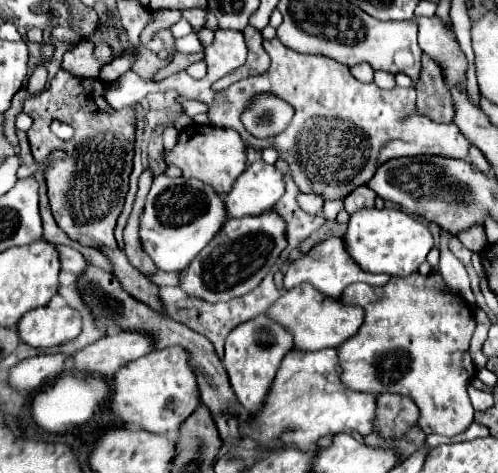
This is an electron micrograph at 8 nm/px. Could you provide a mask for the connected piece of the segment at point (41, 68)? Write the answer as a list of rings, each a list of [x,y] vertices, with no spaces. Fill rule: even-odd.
[[[41,63],[38,65],[32,75],[27,80],[27,88],[31,93],[35,93],[44,89],[47,82],[48,71],[44,65]]]

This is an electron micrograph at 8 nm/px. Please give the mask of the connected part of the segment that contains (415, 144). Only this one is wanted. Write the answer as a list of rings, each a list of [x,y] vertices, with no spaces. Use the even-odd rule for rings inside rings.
[[[217,29],[215,31],[215,41],[211,47],[205,49],[205,63],[207,63],[207,75],[201,81],[191,79],[185,71],[175,73],[171,77],[167,77],[165,81],[161,81],[161,91],[173,89],[177,91],[183,99],[195,99],[195,101],[203,101],[209,105],[209,119],[211,125],[215,127],[231,127],[235,131],[239,131],[241,139],[245,141],[247,147],[255,147],[255,149],[265,149],[265,147],[277,147],[281,159],[285,159],[289,163],[291,169],[291,177],[297,183],[297,187],[301,189],[301,193],[319,193],[325,199],[343,199],[347,197],[355,187],[365,185],[375,169],[379,167],[379,151],[393,139],[401,139],[403,141],[403,155],[391,155],[393,157],[415,157],[415,155],[439,155],[439,157],[455,157],[455,159],[465,159],[469,153],[471,143],[461,135],[461,131],[453,125],[439,125],[435,121],[431,121],[429,117],[419,117],[413,111],[415,105],[415,89],[379,89],[375,83],[359,83],[351,73],[347,65],[341,65],[329,57],[323,55],[303,55],[297,53],[289,47],[285,47],[277,37],[271,41],[265,41],[265,51],[271,57],[271,67],[267,73],[251,77],[251,79],[243,79],[239,83],[233,83],[229,89],[221,91],[221,93],[213,93],[211,85],[213,81],[217,81],[225,75],[231,73],[246,62],[247,47],[244,35],[241,31],[233,31],[233,29]],[[261,93],[271,93],[283,101],[287,101],[293,109],[295,115],[291,119],[291,123],[287,125],[287,129],[279,135],[271,135],[267,139],[255,139],[241,123],[241,113],[245,111],[249,99],[253,99],[255,95]],[[327,119],[337,119],[337,127],[323,127],[327,125]]]

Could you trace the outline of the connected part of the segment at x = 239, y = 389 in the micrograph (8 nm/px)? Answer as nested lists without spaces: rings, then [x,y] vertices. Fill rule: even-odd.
[[[259,315],[251,321],[245,321],[243,325],[237,325],[227,335],[223,365],[227,369],[235,397],[239,399],[243,409],[247,409],[249,413],[255,413],[255,417],[263,409],[265,397],[271,389],[271,381],[275,379],[275,373],[277,373],[285,353],[291,351],[291,345],[293,345],[291,333],[287,333],[287,329],[283,329],[283,325],[279,325],[277,321],[271,321],[271,317],[267,317],[267,315]]]

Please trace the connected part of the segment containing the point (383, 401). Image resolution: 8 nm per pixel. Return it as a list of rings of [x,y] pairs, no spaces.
[[[383,393],[377,397],[377,415],[375,429],[383,433],[383,437],[399,437],[411,427],[415,427],[419,419],[419,407],[411,397],[397,393]]]

